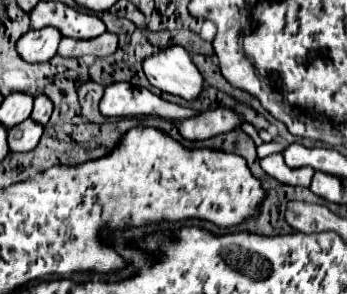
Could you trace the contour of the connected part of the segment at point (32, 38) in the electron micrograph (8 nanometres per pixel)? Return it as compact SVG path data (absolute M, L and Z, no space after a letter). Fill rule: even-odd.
M56 28L28 30L16 42L16 52L26 62L48 62L58 48L62 34Z

